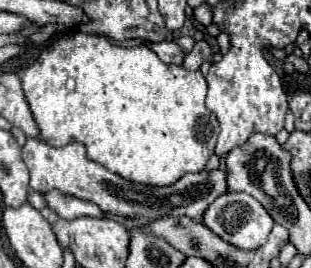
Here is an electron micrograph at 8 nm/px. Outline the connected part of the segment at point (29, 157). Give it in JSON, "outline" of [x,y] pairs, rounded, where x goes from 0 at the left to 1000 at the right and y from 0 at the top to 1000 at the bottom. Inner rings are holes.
{"outline":[[[90,515],[84,545],[71,552],[71,597],[96,634],[96,701],[116,716],[154,716],[154,709],[199,709],[206,724],[244,731],[257,746],[283,746],[309,769],[322,769],[341,799],[367,806],[469,806],[469,813],[514,813],[514,806],[605,806],[605,813],[643,813],[656,776],[682,761],[701,731],[733,716],[733,642],[727,634],[650,634],[630,649],[592,649],[572,679],[553,694],[463,694],[418,672],[399,672],[392,657],[341,634],[334,619],[296,604],[277,590],[277,560],[264,537],[219,537],[199,552],[154,545],[141,522]]]}

